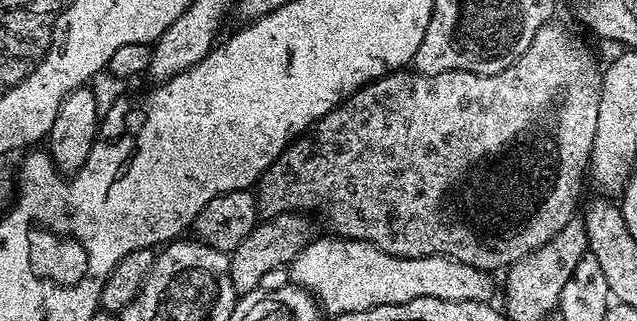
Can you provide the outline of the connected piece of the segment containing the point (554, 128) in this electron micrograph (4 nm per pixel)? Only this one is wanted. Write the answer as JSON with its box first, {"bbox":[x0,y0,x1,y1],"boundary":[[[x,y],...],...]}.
{"bbox":[254,23,602,271],"boundary":[[[549,23],[542,26],[534,35],[534,43],[530,43],[530,47],[526,47],[524,54],[514,63],[510,63],[510,67],[506,67],[506,71],[498,71],[494,75],[467,73],[466,71],[446,71],[445,73],[397,71],[370,82],[363,89],[359,89],[357,93],[353,93],[351,97],[344,98],[341,104],[337,105],[335,109],[331,109],[307,133],[300,134],[291,145],[287,145],[282,151],[282,155],[278,155],[278,159],[274,159],[274,163],[270,163],[270,167],[260,176],[259,182],[254,189],[259,212],[265,218],[269,218],[276,217],[279,213],[312,215],[315,214],[314,211],[317,209],[324,216],[325,223],[332,228],[329,230],[337,237],[348,237],[351,241],[369,241],[371,245],[376,245],[382,251],[386,251],[395,257],[454,257],[457,261],[489,271],[497,271],[496,269],[507,270],[515,261],[522,260],[527,253],[532,253],[538,247],[550,243],[550,239],[554,239],[554,235],[558,235],[558,231],[562,231],[562,227],[566,227],[574,220],[575,213],[572,212],[576,209],[576,181],[586,177],[586,170],[589,168],[592,159],[594,131],[598,131],[598,99],[600,98],[600,74],[602,72],[601,66],[599,64],[596,66],[595,59],[584,50],[583,43],[572,38],[562,26],[556,24]]]}

